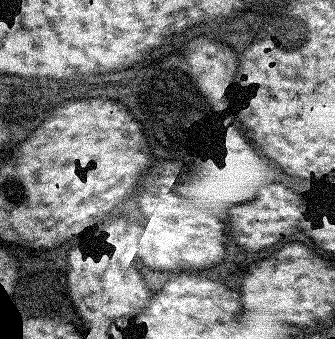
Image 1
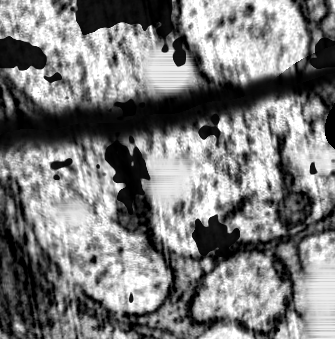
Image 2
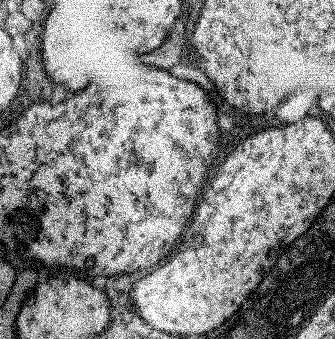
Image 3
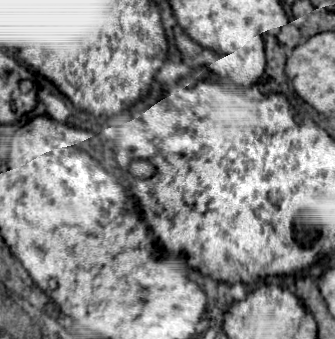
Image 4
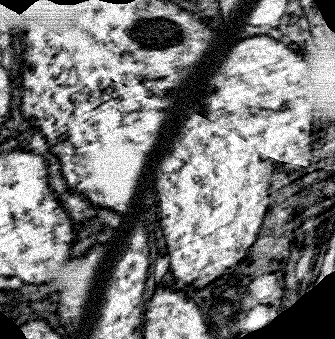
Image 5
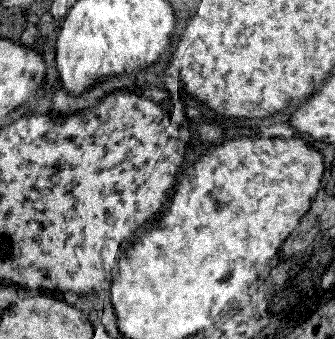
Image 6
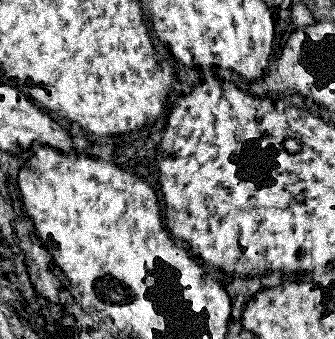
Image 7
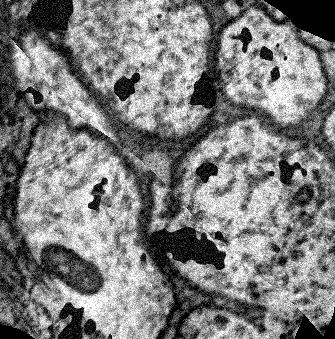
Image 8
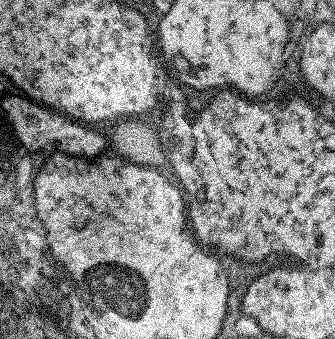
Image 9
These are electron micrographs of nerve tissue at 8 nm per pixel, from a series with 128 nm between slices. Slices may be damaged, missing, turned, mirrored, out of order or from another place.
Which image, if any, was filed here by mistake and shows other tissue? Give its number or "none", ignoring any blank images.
1

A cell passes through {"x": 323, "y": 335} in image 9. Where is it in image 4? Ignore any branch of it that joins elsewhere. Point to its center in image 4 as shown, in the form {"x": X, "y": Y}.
{"x": 276, "y": 326}

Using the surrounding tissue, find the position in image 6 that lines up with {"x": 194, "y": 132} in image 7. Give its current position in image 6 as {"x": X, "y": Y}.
{"x": 140, "y": 143}

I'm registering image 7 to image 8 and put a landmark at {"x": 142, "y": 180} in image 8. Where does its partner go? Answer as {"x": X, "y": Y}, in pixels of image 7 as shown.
{"x": 156, "y": 186}

